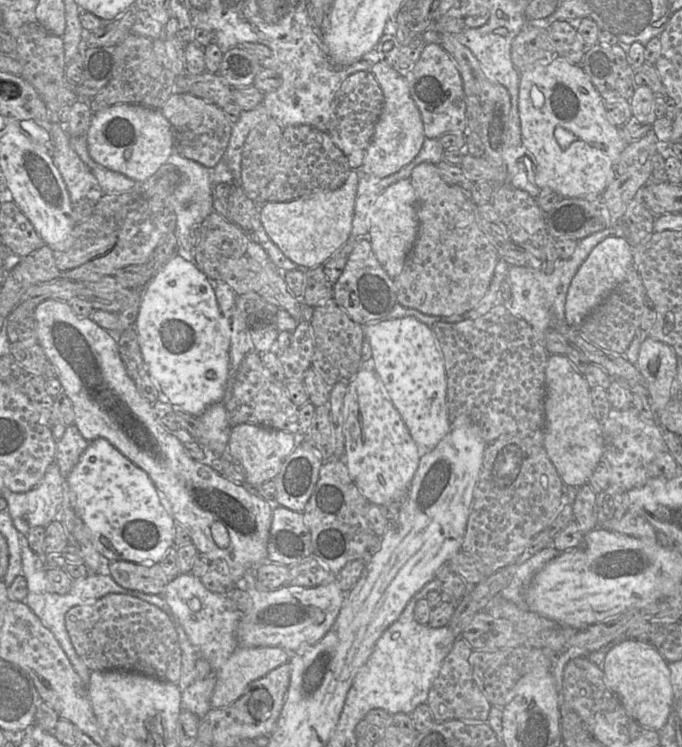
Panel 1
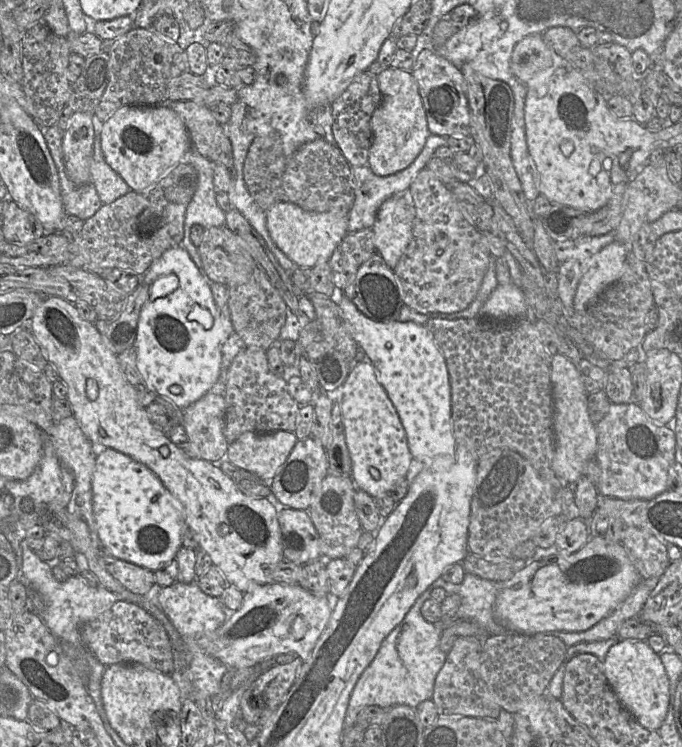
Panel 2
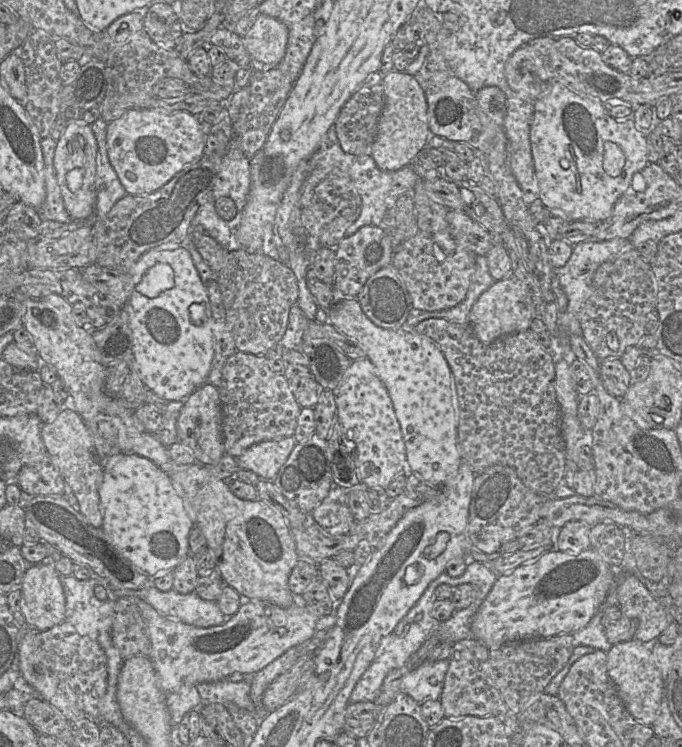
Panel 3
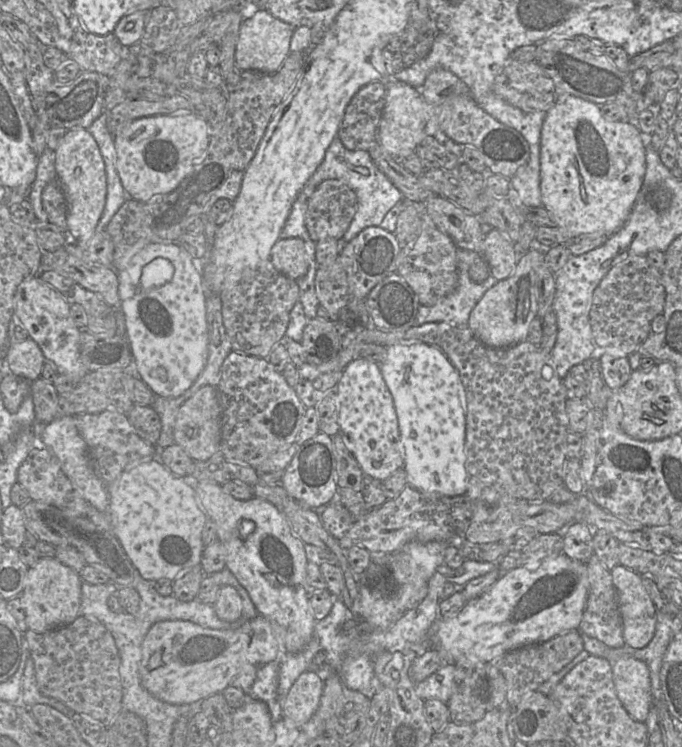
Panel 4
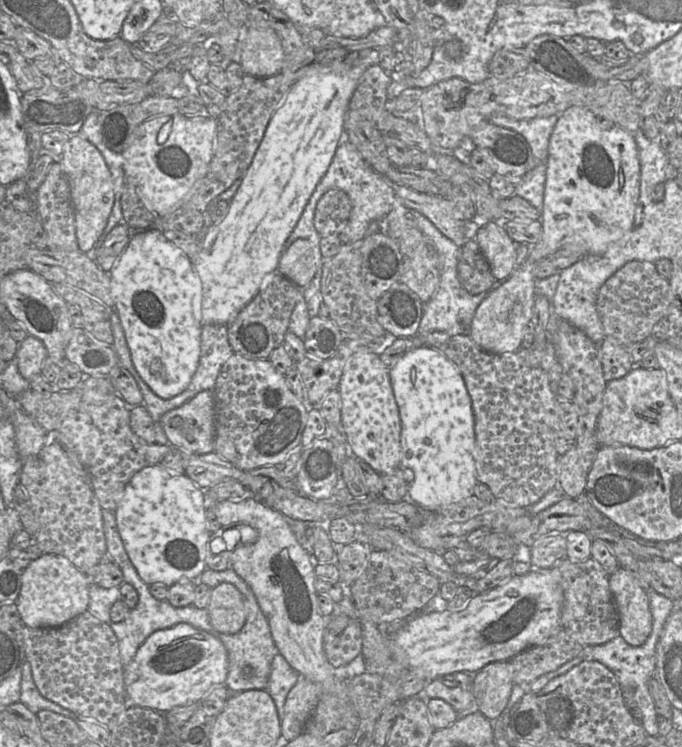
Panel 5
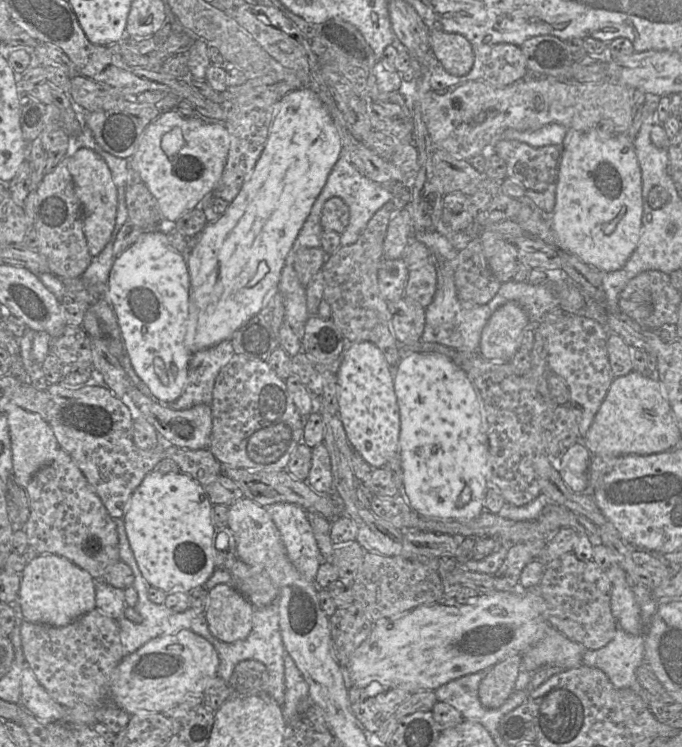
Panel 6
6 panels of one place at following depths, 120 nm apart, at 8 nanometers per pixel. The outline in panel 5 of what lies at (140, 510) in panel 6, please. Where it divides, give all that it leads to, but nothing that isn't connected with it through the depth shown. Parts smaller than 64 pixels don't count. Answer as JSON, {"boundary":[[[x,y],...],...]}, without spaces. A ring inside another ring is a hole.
{"boundary":[[[160,464],[146,466],[132,476],[114,514],[124,548],[146,584],[162,584],[169,588],[179,581],[198,581],[207,569],[207,544],[211,536],[206,518],[208,502],[206,491],[186,474],[173,474]]]}

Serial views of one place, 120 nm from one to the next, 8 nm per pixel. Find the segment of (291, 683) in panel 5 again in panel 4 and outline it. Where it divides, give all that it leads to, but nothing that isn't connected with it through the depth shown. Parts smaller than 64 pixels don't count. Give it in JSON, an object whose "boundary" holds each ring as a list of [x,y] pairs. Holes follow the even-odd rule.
{"boundary":[[[279,660],[258,667],[257,677],[249,690],[249,697],[266,703],[273,723],[283,720],[278,697]]]}

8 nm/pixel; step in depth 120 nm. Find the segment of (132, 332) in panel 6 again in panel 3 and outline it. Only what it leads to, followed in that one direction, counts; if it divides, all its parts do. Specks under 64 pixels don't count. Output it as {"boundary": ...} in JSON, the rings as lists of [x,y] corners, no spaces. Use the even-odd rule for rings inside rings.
{"boundary":[[[168,242],[167,244],[161,245],[157,248],[153,248],[145,252],[136,262],[134,267],[130,271],[130,276],[132,278],[133,285],[135,286],[129,297],[129,317],[133,333],[132,341],[132,358],[135,363],[135,368],[139,372],[142,381],[146,387],[153,391],[155,394],[167,401],[184,401],[191,393],[193,393],[197,388],[202,386],[208,380],[208,376],[211,370],[212,362],[214,359],[214,337],[213,337],[213,317],[211,311],[210,300],[207,293],[206,285],[202,282],[199,272],[193,263],[192,257],[187,249],[180,246],[180,244],[175,242]],[[156,263],[167,263],[174,271],[174,286],[162,292],[156,298],[148,298],[137,291],[136,286],[141,282],[145,273]]]}

